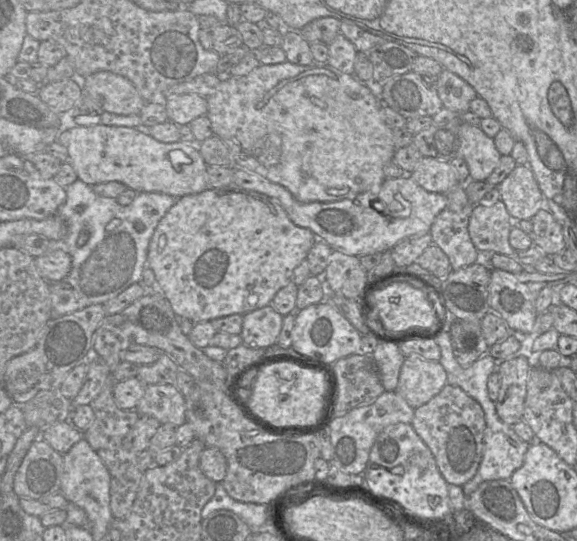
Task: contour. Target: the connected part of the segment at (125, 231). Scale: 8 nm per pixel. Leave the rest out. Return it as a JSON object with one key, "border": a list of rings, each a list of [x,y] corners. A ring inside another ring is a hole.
{"border":[[[77,179],[65,188],[66,200],[58,208],[57,215],[65,222],[67,234],[61,240],[61,249],[72,259],[70,273],[62,280],[50,282],[51,318],[81,310],[94,304],[104,304],[116,297],[130,285],[141,282],[143,270],[147,264],[150,239],[162,217],[174,205],[178,198],[160,192],[137,193],[129,205],[120,205],[116,199],[96,194],[92,186]],[[141,222],[143,230],[137,231],[135,224]],[[86,231],[90,237],[81,247],[76,244],[80,232]]]}

